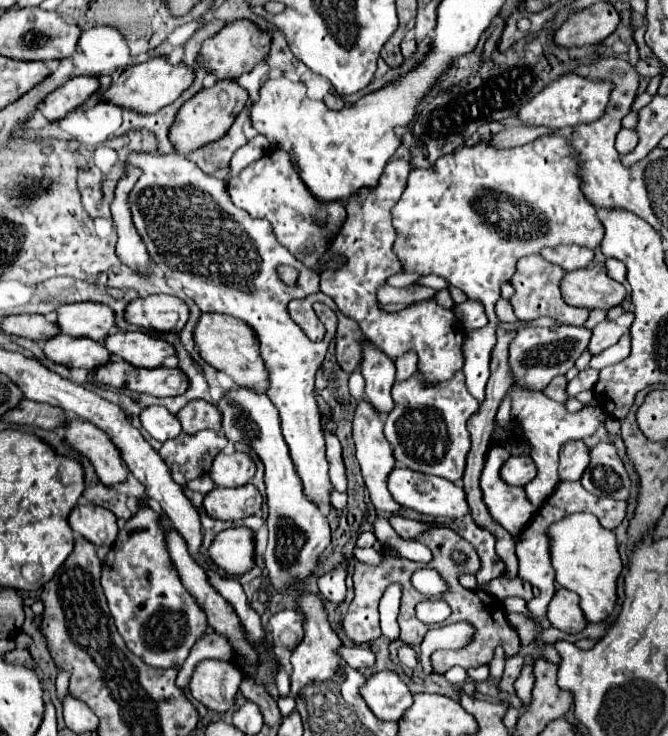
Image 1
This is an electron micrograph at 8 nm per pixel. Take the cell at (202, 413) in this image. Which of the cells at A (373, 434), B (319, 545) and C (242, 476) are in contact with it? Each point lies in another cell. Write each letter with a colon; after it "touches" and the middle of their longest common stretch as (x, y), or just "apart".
A: apart
B: touches (220, 415)
C: apart

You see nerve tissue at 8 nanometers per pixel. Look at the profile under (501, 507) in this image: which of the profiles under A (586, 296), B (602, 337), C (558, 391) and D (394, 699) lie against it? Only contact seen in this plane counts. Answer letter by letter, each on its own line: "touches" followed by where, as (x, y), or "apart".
A: apart
B: apart
C: apart
D: apart

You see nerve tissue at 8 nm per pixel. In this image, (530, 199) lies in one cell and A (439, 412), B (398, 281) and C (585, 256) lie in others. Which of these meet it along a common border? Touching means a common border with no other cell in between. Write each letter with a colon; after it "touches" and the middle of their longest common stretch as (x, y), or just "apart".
A: touches (467, 387)
B: touches (411, 273)
C: touches (566, 244)

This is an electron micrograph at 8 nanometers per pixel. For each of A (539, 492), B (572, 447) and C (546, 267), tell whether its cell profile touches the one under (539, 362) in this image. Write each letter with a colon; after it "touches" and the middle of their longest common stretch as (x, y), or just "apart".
A: touches (525, 385)
B: apart
C: touches (573, 324)

